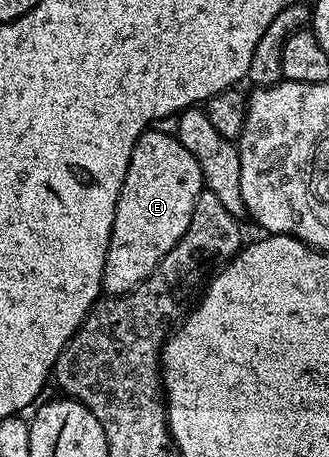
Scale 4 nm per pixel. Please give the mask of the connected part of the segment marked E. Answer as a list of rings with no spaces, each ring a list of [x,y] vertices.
[[[147,129],[138,138],[132,149],[132,157],[128,161],[128,173],[124,173],[124,185],[116,201],[116,217],[112,221],[112,237],[108,241],[108,253],[104,257],[104,273],[102,274],[102,289],[107,296],[121,297],[134,291],[151,273],[158,268],[160,261],[184,237],[188,225],[192,221],[192,209],[196,205],[196,197],[204,189],[202,170],[184,149],[177,134],[166,131]]]

